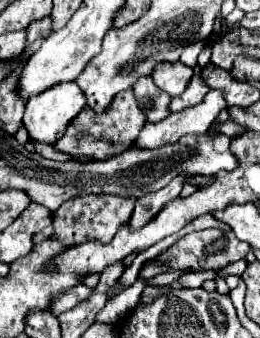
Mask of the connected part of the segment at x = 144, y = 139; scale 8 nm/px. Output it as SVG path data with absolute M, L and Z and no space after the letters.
M210 90L198 106L190 106L176 114L170 114L162 122L146 122L138 138L132 142L136 148L160 148L178 142L186 134L204 134L210 124L218 118L220 110L226 108L220 90Z

